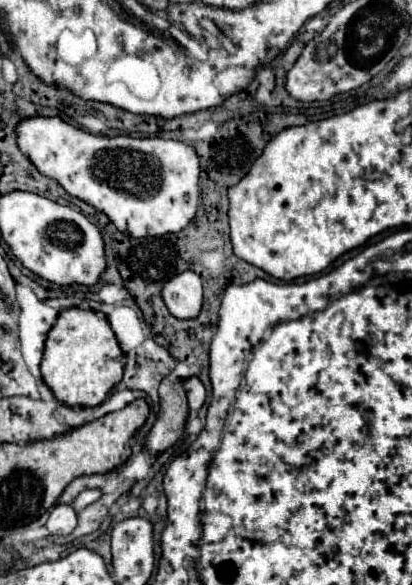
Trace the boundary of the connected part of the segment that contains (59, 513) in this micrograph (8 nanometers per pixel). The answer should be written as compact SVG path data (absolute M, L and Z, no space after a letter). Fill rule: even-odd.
M57 504L47 520L47 530L53 536L61 536L61 534L71 534L77 526L77 512L73 510L71 504Z

